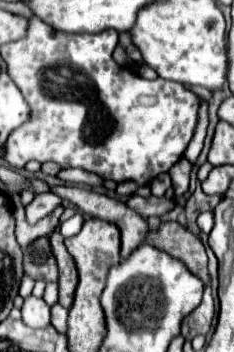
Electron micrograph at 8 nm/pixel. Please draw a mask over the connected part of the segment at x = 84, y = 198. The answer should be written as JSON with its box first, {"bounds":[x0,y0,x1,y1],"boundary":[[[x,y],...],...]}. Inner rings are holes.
{"bounds":[54,186,148,258],"boundary":[[[56,186],[54,192],[66,200],[70,200],[78,210],[92,214],[94,218],[114,222],[122,232],[122,258],[126,258],[134,248],[144,242],[148,232],[148,224],[142,216],[138,216],[132,208],[128,208],[122,200],[108,198],[104,194],[96,194],[84,188],[68,188]]]}

